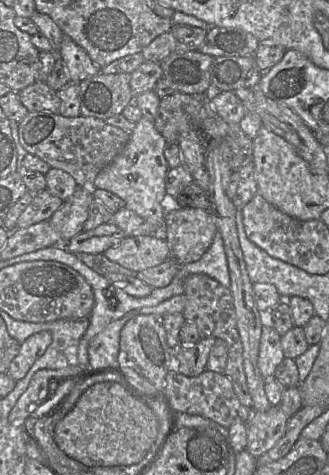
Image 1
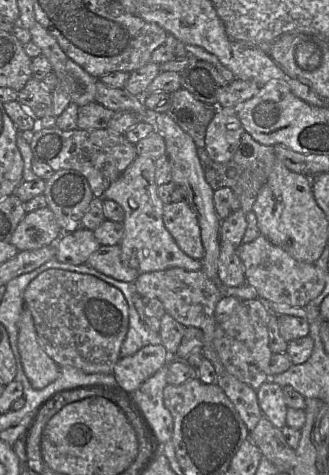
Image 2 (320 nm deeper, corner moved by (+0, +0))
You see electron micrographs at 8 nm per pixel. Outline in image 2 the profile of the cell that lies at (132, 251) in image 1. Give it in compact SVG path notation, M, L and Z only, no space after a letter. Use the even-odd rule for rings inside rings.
M119 245L100 246L97 251L90 255L85 264L109 277L126 283L134 283L139 276L135 269L123 265Z

